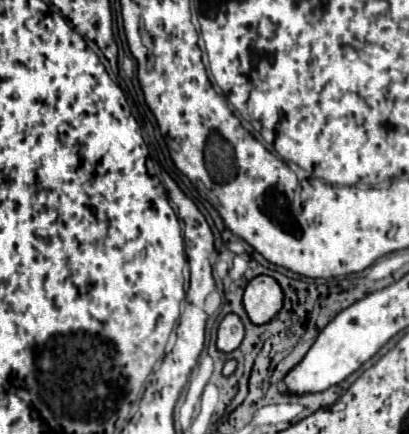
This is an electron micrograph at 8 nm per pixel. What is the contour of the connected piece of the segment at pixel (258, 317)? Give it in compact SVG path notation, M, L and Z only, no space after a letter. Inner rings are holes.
M256 276L244 292L244 308L254 324L270 322L282 308L284 292L272 276Z

